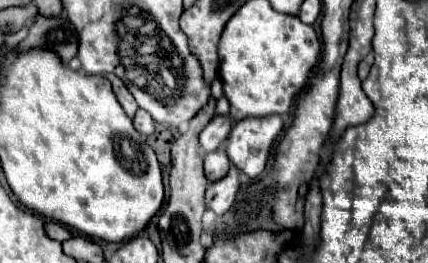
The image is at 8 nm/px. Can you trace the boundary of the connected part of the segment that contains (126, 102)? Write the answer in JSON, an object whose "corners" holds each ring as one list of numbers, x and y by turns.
{"corners":[[105,75,105,77,111,81,113,91,117,93,117,99,119,99,121,107,125,109,125,113,127,113,129,117,133,117,133,115,135,115,135,111,137,111,137,101,133,99,133,95,131,95,131,93,129,93,129,89,125,87,125,83,121,83,121,79,117,79,115,75]]}

